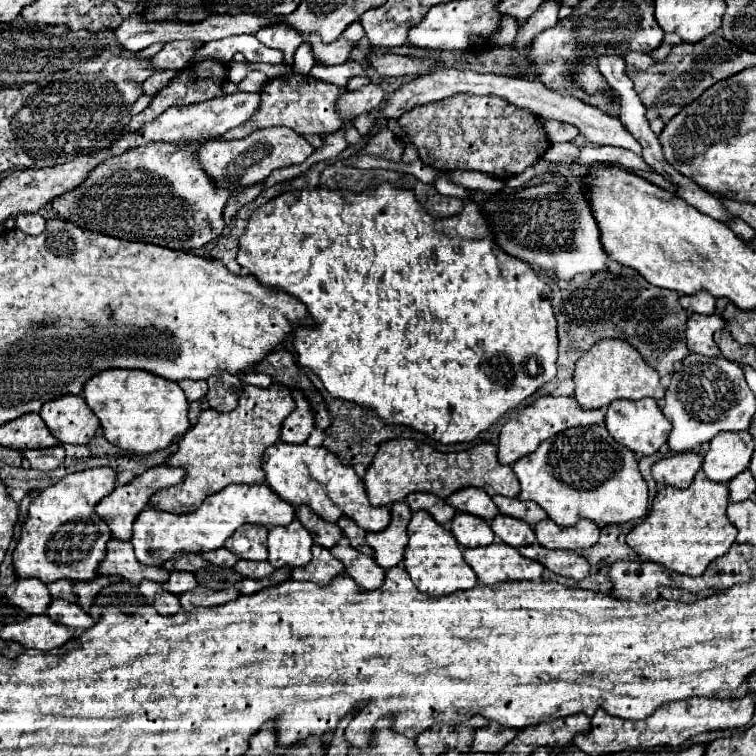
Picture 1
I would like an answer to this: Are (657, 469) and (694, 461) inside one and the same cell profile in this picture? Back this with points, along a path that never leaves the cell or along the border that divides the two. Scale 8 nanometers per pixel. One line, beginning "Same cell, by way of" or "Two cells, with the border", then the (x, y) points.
Same cell, by way of (692, 460)

